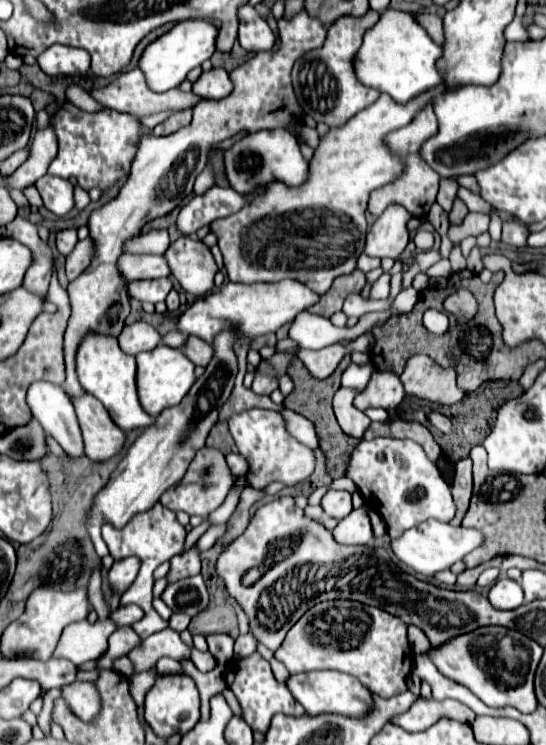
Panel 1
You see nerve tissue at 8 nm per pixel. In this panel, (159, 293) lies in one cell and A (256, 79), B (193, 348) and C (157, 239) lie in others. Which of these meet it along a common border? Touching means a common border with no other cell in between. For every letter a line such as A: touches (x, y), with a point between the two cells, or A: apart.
A: touches (128, 292)
B: apart
C: apart

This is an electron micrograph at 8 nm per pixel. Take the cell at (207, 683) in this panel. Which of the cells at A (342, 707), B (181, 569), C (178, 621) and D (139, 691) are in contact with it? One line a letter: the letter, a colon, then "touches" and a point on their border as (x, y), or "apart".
A: apart
B: apart
C: apart
D: apart

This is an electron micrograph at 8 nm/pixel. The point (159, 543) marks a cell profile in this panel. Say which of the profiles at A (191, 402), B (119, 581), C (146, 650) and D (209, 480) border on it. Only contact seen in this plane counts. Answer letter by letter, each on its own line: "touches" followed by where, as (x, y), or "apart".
A: touches (122, 527)
B: touches (138, 569)
C: touches (155, 632)
D: touches (166, 507)

